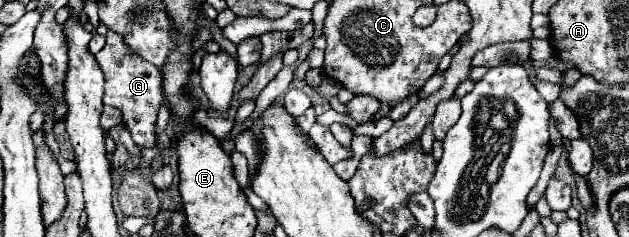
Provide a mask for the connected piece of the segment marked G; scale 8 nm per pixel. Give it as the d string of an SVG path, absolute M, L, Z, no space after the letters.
M107 33L105 47L95 55L103 75L105 75L105 95L103 103L117 107L123 111L123 123L131 131L131 137L137 145L153 147L155 145L155 119L157 109L163 103L161 95L161 71L155 65L149 65L147 61L141 61L131 49L125 49L121 37L117 33Z

